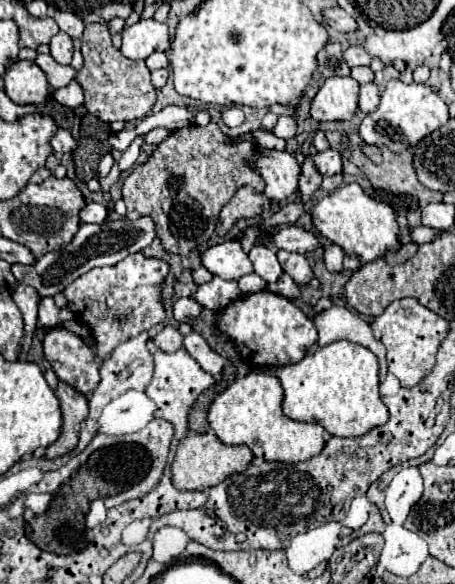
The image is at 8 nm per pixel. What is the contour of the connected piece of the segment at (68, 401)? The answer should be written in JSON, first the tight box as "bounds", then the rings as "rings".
{"bounds":[46,381,88,459],"rings":[[[60,381],[58,389],[56,389],[56,397],[60,401],[64,423],[62,423],[60,437],[46,449],[46,457],[50,457],[50,459],[60,457],[76,447],[80,425],[88,417],[88,401],[72,385]]]}

